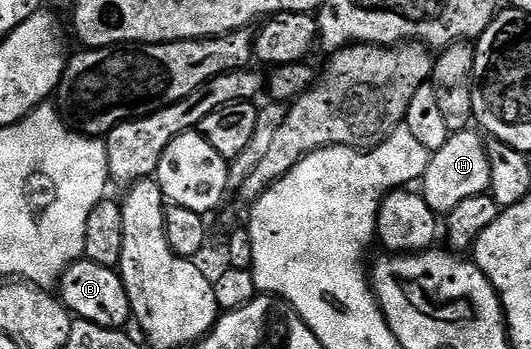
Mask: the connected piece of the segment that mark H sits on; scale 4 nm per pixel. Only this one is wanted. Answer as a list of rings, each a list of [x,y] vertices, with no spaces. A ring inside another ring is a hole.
[[[476,129],[454,131],[449,134],[442,149],[431,152],[422,180],[422,194],[426,205],[430,205],[430,209],[434,209],[437,216],[447,217],[461,201],[466,201],[466,197],[485,194],[489,185],[490,161],[485,136]]]

